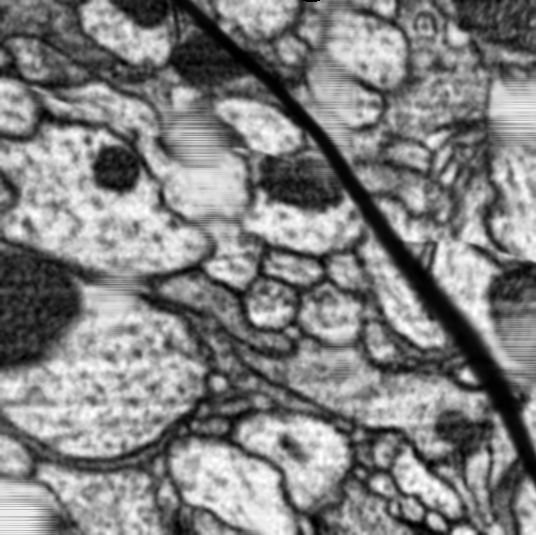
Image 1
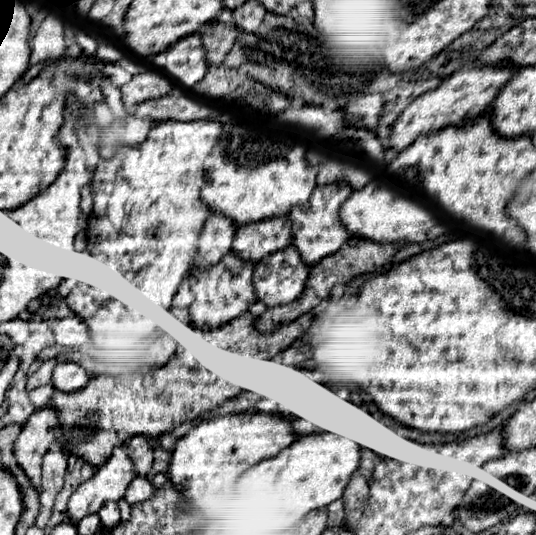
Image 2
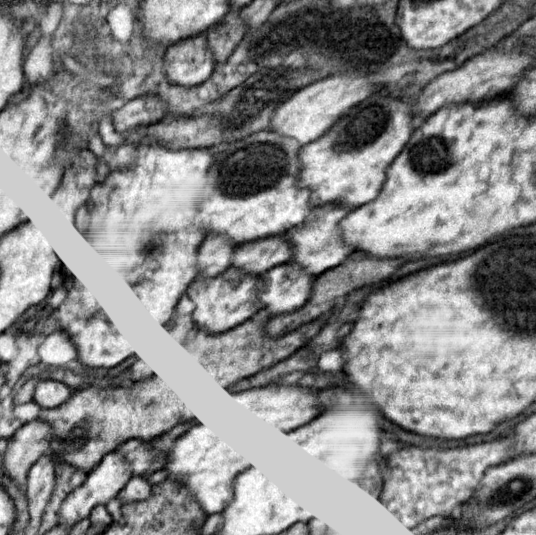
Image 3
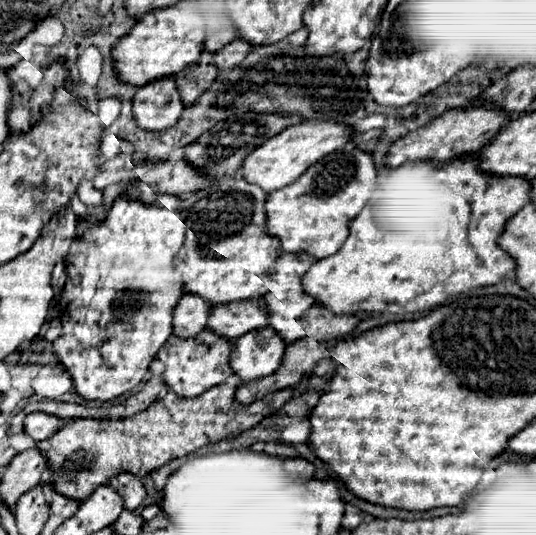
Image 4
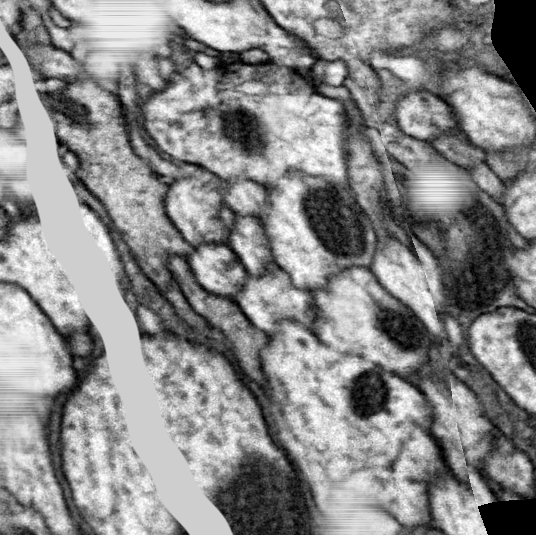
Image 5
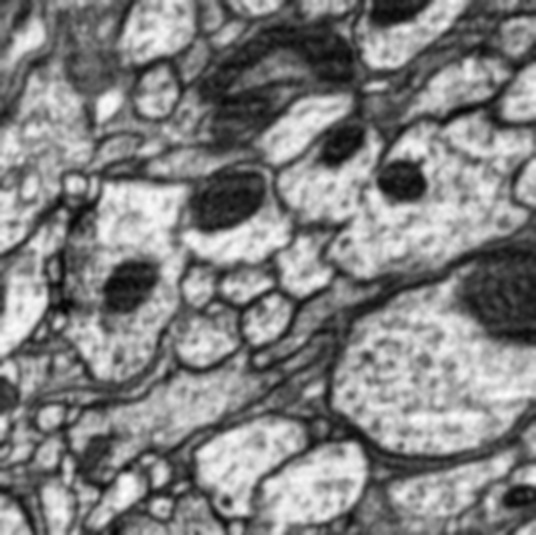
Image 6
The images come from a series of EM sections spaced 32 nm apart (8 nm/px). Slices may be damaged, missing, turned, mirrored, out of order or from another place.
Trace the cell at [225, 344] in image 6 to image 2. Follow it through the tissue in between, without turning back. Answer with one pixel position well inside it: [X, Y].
[226, 291]

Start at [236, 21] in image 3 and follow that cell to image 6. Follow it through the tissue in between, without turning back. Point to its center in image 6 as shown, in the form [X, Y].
[192, 63]

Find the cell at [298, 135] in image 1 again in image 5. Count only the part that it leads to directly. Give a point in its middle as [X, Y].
[414, 286]

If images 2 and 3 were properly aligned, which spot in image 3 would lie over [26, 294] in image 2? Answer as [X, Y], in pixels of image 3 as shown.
[13, 309]

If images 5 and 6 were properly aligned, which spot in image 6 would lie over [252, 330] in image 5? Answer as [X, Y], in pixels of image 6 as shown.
[328, 290]

